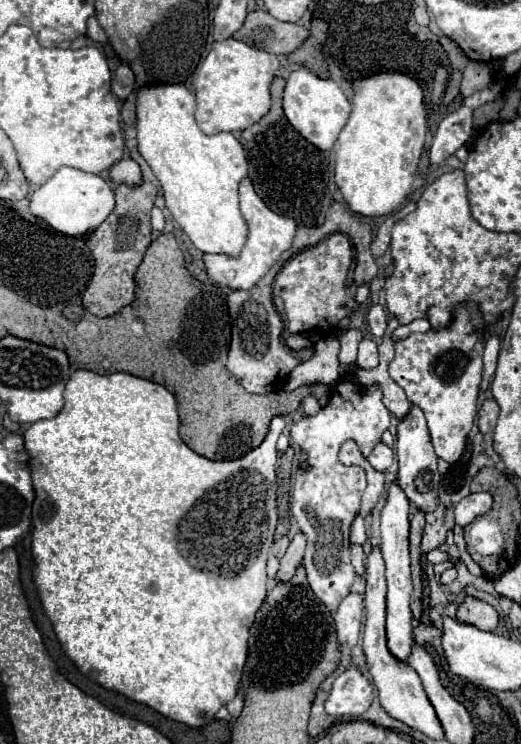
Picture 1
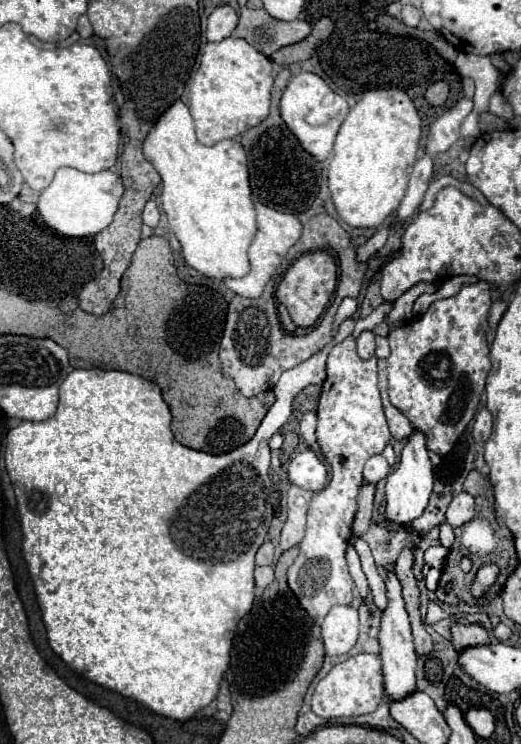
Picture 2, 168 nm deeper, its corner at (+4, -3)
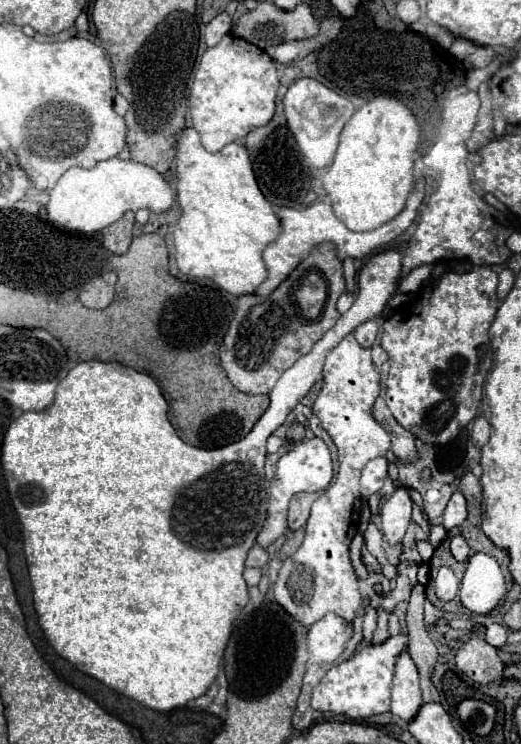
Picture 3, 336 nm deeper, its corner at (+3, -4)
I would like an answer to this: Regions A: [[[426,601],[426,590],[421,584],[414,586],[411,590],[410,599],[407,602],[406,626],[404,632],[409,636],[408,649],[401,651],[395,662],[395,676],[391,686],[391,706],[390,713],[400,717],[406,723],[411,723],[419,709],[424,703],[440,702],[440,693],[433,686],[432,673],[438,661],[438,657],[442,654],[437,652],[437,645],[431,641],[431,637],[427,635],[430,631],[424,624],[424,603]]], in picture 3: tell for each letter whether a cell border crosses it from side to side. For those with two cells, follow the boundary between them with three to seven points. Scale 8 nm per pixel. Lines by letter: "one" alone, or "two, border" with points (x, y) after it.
A: two, border (406, 649), (416, 667), (421, 697), (424, 702)

